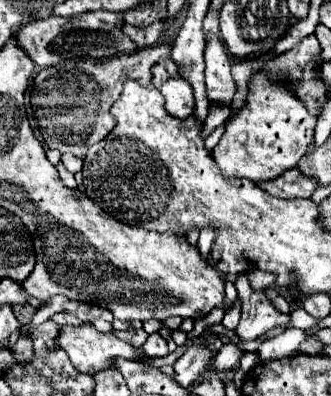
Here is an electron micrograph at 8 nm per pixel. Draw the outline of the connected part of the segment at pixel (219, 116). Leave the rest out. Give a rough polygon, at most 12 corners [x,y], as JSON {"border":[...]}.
{"border":[[210,107],[202,127],[208,137],[216,127],[224,125],[228,107]]}

